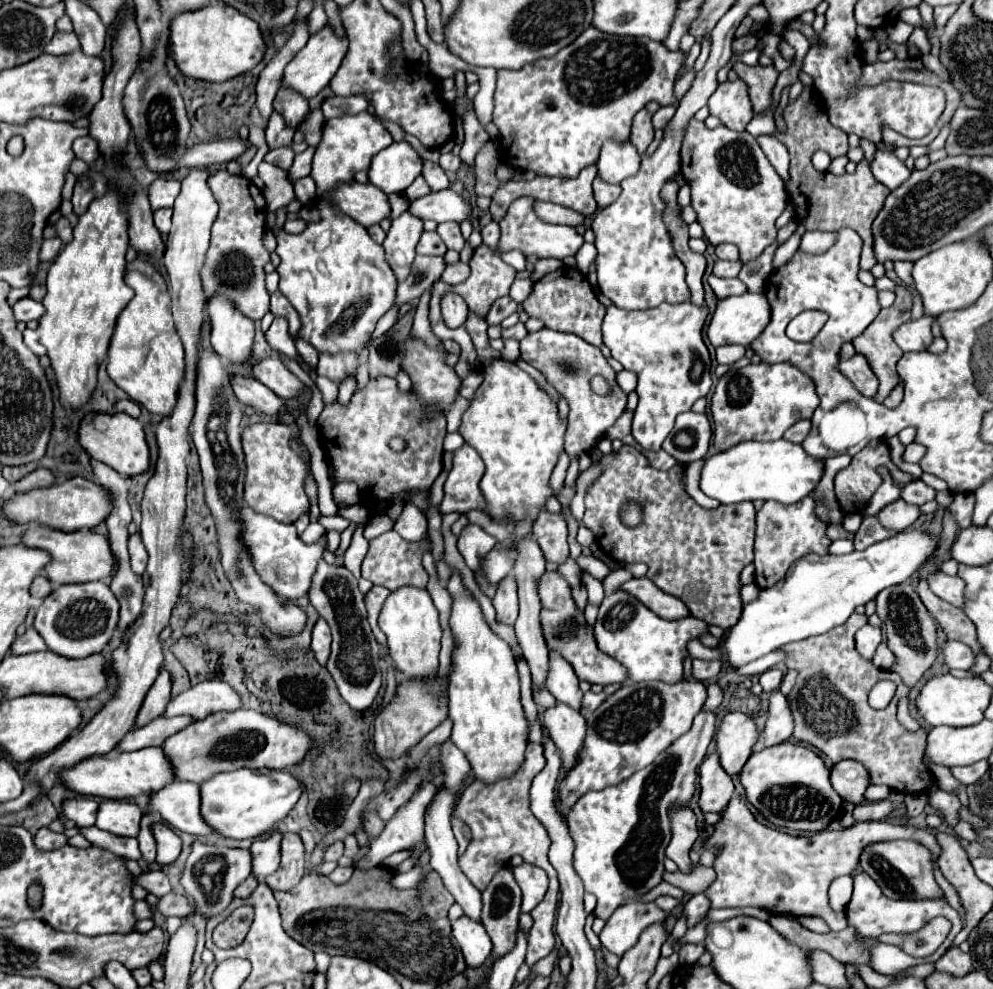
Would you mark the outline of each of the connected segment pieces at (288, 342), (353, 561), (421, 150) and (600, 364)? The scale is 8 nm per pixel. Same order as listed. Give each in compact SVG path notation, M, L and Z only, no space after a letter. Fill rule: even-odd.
M275 316L269 332L265 334L267 342L271 348L295 358L297 356L297 348L295 348L295 340L289 336L289 330L287 330L287 318L281 318L281 316Z
M363 524L357 525L351 544L344 554L344 565L355 577L361 577L361 563L369 546L368 540L363 536L364 528Z
M405 134L405 141L407 141L411 146L417 151L417 153L423 157L424 160L429 160L435 163L438 163L439 158L441 156L440 151L437 149L427 149L425 148L421 142L413 135Z
M551 328L529 332L521 340L521 358L527 364L535 366L547 378L547 382L551 386L555 386L555 390L559 394L563 394L567 398L571 410L569 410L569 428L565 434L565 450L571 458L579 456L583 450L591 450L599 442L599 438L605 434L605 430L625 412L627 394L619 388L615 370L609 366L609 362L601 354L601 350L591 346L583 338L579 338L575 334L555 332ZM595 374L601 374L607 378L607 382L613 388L613 394L597 396L591 390L589 380Z

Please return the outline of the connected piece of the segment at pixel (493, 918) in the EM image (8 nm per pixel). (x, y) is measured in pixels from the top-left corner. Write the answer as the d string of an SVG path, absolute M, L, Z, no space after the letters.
M509 868L499 870L483 892L481 922L485 924L491 942L493 958L501 958L513 950L519 930L521 914L521 888L513 880Z

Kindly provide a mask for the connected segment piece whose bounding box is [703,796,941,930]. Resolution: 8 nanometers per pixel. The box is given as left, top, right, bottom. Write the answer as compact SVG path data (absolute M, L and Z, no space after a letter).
M733 796L721 814L721 820L715 824L715 832L703 844L705 850L719 850L713 866L717 880L709 886L705 896L711 900L711 908L761 906L773 914L819 916L831 928L843 930L847 926L845 914L833 912L829 906L829 884L837 876L855 872L865 846L891 840L915 840L927 846L933 854L941 854L935 834L887 820L857 822L845 830L825 830L813 836L791 836L759 824L741 798Z

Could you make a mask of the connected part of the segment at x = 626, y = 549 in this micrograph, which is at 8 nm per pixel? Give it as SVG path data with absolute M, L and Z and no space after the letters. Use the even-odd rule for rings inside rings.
M623 446L615 454L605 454L597 460L597 466L601 466L599 478L587 488L585 494L585 526L595 534L597 544L601 550L617 560L617 562L645 562L649 566L647 578L653 580L663 592L677 594L687 608L691 610L691 616L705 620L707 624L721 626L723 630L733 628L739 622L741 616L741 582L739 574L741 570L753 562L753 538L755 538L755 508L753 502L739 502L739 504L727 504L719 506L715 510L701 508L685 490L685 466L677 464L671 470L663 472L649 464L649 460L633 446ZM635 500L643 506L643 522L635 528L629 528L621 524L619 508L623 502Z

